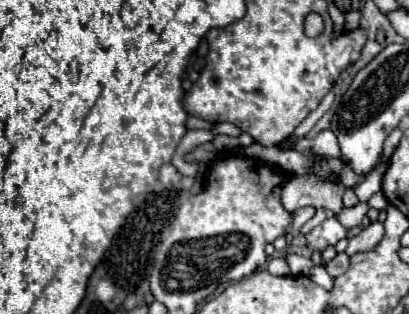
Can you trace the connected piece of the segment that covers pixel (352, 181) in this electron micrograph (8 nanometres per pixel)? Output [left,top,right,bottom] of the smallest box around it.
[340,165,366,187]

